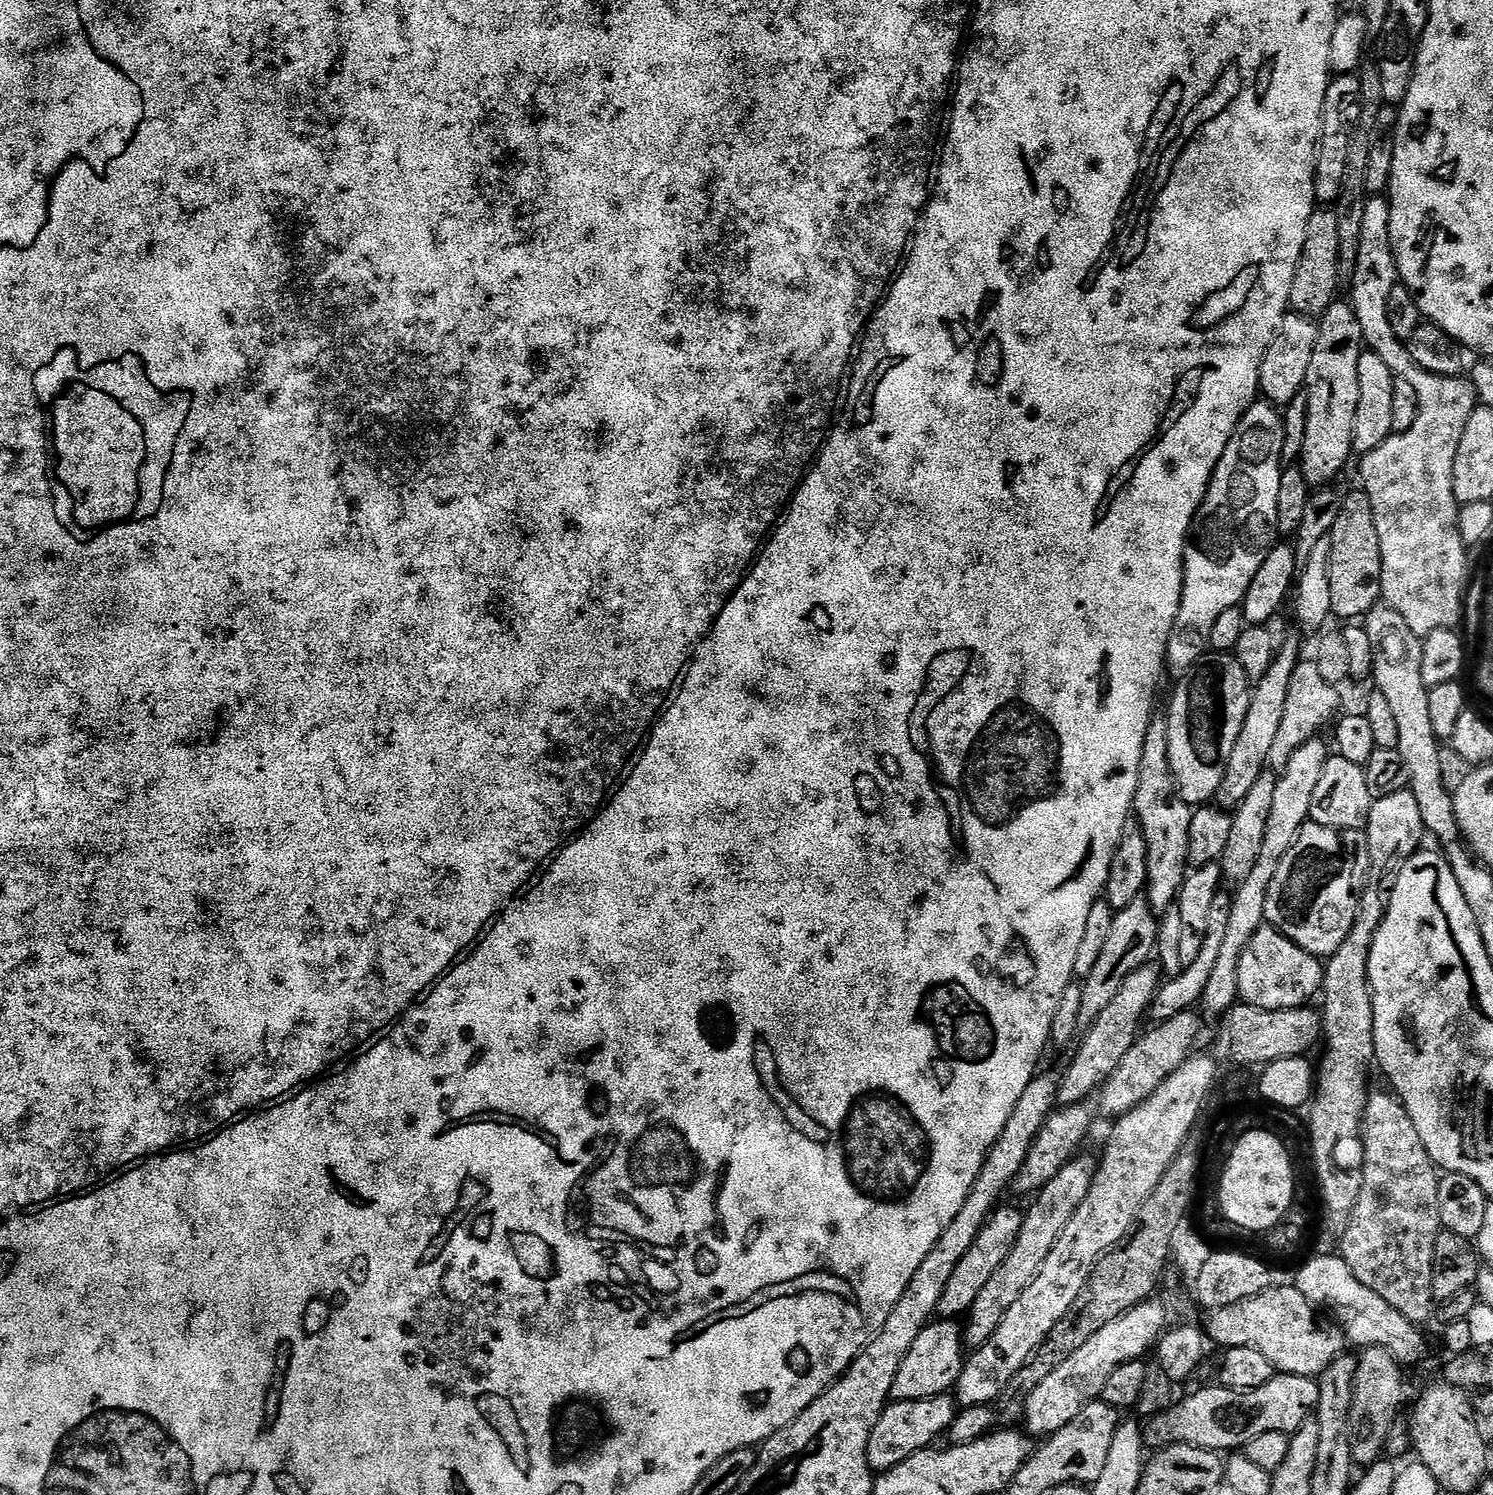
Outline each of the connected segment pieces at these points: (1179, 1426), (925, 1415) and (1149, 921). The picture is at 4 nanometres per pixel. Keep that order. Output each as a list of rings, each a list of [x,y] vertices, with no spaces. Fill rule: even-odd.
[[[1283,1374],[1273,1375],[1272,1380],[1266,1382],[1266,1386],[1258,1386],[1258,1390],[1239,1392],[1219,1386],[1202,1388],[1151,1417],[1146,1424],[1146,1440],[1149,1445],[1189,1444],[1221,1454],[1240,1450],[1250,1438],[1259,1438],[1273,1430],[1289,1434],[1298,1431],[1302,1422],[1315,1413],[1319,1389],[1320,1385],[1313,1377]]]
[[[945,1394],[934,1398],[921,1400],[898,1400],[889,1403],[882,1418],[870,1430],[870,1438],[866,1442],[866,1462],[873,1473],[879,1474],[894,1470],[906,1458],[921,1452],[923,1448],[931,1448],[937,1443],[936,1439],[947,1433],[948,1427],[954,1422],[958,1411],[955,1395]]]
[[[1141,898],[1130,902],[1130,906],[1119,909],[1114,918],[1114,926],[1106,938],[1106,946],[1102,946],[1102,955],[1094,962],[1094,970],[1082,982],[1080,988],[1080,1027],[1088,1028],[1102,1014],[1102,1006],[1114,999],[1114,994],[1126,982],[1134,970],[1153,959],[1156,951],[1156,929],[1158,927],[1157,913],[1152,911],[1147,899]]]

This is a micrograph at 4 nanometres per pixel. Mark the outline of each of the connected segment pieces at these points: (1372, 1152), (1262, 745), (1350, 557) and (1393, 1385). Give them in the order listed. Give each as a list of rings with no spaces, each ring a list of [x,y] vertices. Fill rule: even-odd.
[[[1373,1091],[1364,1107],[1362,1190],[1358,1194],[1354,1214],[1350,1214],[1344,1237],[1340,1239],[1338,1252],[1343,1256],[1346,1266],[1354,1270],[1354,1278],[1358,1278],[1362,1286],[1370,1286],[1374,1294],[1386,1298],[1386,1302],[1390,1302],[1390,1306],[1394,1306],[1398,1314],[1402,1314],[1417,1326],[1424,1326],[1434,1316],[1432,1263],[1434,1242],[1438,1242],[1438,1234],[1442,1231],[1438,1218],[1440,1176],[1436,1165],[1428,1156],[1426,1146],[1422,1146],[1422,1138],[1418,1138],[1418,1130],[1414,1130],[1414,1122],[1410,1122],[1410,1114],[1406,1114],[1403,1104],[1395,1095],[1385,1092]]]
[[[1288,640],[1276,649],[1276,657],[1270,662],[1270,670],[1255,681],[1251,689],[1250,706],[1246,710],[1246,722],[1242,722],[1242,734],[1238,734],[1238,742],[1234,742],[1234,750],[1226,762],[1226,774],[1222,778],[1222,786],[1218,786],[1214,800],[1225,810],[1234,810],[1250,794],[1254,782],[1268,768],[1270,750],[1274,747],[1274,738],[1282,726],[1282,714],[1286,711],[1286,690],[1290,690],[1290,678],[1294,678],[1294,670],[1300,665],[1302,653],[1296,640]]]
[[[1362,490],[1356,492],[1349,491],[1342,502],[1342,510],[1338,510],[1338,518],[1332,527],[1332,533],[1328,535],[1330,542],[1330,558],[1328,559],[1328,573],[1330,574],[1330,606],[1332,607],[1332,616],[1335,619],[1344,620],[1343,622],[1356,622],[1367,616],[1371,608],[1375,608],[1381,603],[1380,579],[1382,578],[1382,546],[1378,546],[1378,529],[1374,527],[1374,506],[1370,506],[1370,498]]]
[[[1366,1348],[1359,1353],[1348,1419],[1348,1441],[1353,1465],[1367,1466],[1381,1459],[1388,1442],[1388,1433],[1397,1423],[1396,1415],[1404,1400],[1404,1376],[1400,1372],[1403,1372],[1402,1365],[1386,1350]]]

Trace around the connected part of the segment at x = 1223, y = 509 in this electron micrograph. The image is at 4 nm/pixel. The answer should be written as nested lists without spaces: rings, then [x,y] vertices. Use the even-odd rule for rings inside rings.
[[[1267,402],[1251,404],[1214,470],[1206,498],[1192,520],[1190,539],[1184,545],[1182,602],[1168,635],[1166,661],[1176,674],[1187,672],[1205,659],[1214,622],[1218,622],[1224,611],[1239,608],[1246,590],[1250,590],[1250,582],[1254,582],[1254,574],[1258,574],[1262,562],[1266,562],[1266,554],[1278,543],[1278,486],[1285,463],[1283,445],[1281,409]]]

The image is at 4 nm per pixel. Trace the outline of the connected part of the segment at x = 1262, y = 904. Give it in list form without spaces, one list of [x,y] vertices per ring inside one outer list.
[[[1324,738],[1308,740],[1294,754],[1290,754],[1290,762],[1286,762],[1284,771],[1276,777],[1274,786],[1274,802],[1270,809],[1270,822],[1266,822],[1266,838],[1262,841],[1262,852],[1254,862],[1247,878],[1235,889],[1236,897],[1231,897],[1228,909],[1230,910],[1230,923],[1220,947],[1218,962],[1206,981],[1206,988],[1200,999],[1199,1007],[1205,1008],[1215,1018],[1223,1017],[1228,1009],[1233,1008],[1240,1000],[1238,990],[1238,962],[1242,958],[1242,950],[1258,934],[1260,928],[1265,927],[1266,921],[1266,894],[1270,890],[1270,882],[1274,882],[1274,870],[1282,862],[1286,850],[1298,838],[1304,825],[1310,820],[1310,798],[1314,798],[1314,790],[1322,778],[1322,770],[1326,770],[1326,762],[1330,755],[1330,744]]]

